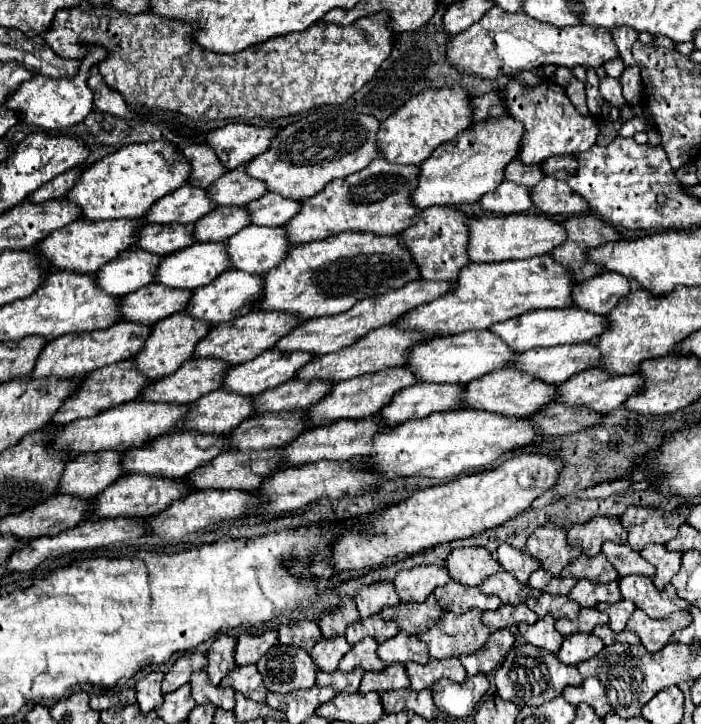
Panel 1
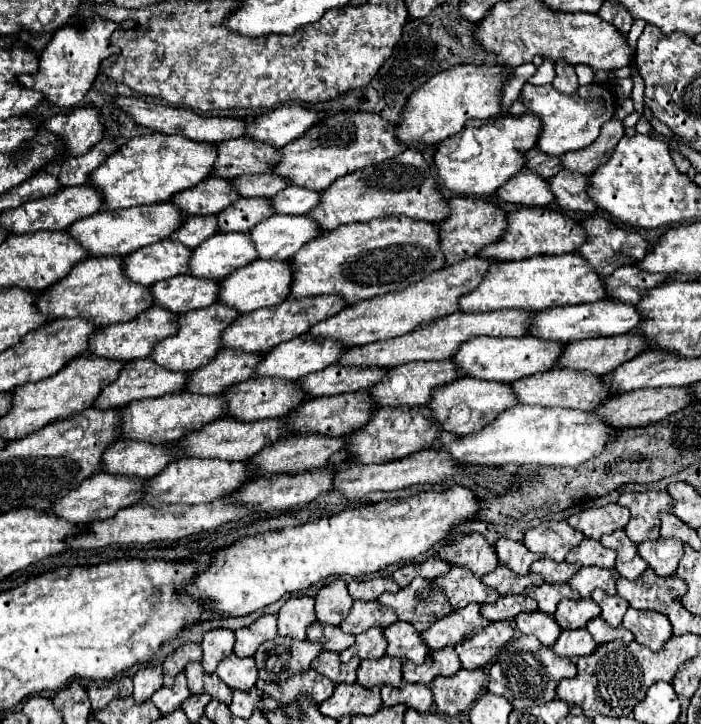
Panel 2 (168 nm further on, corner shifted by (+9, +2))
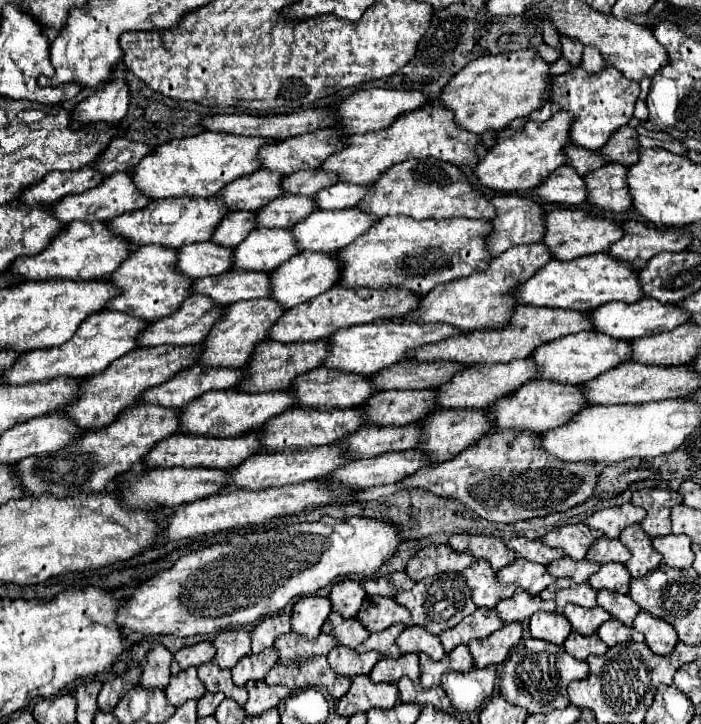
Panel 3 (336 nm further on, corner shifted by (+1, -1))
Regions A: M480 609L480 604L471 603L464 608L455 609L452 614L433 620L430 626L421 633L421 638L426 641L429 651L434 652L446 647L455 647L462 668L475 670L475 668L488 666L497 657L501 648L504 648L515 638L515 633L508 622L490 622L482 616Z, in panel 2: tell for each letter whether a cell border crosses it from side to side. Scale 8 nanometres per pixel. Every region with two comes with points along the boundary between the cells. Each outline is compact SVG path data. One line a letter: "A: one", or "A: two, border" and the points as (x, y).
A: two, border (490, 623), (478, 627), (455, 647)

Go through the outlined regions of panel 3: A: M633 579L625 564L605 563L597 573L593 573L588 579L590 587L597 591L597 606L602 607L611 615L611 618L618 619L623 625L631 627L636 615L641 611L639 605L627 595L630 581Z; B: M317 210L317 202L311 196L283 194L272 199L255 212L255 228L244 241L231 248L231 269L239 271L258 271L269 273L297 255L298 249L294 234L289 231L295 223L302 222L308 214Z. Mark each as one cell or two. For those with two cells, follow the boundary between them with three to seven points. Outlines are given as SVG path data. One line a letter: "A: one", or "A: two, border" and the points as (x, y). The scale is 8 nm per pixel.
A: two, border (597, 592), (600, 589), (606, 589), (626, 594)
B: two, border (255, 228), (277, 227), (288, 229)

